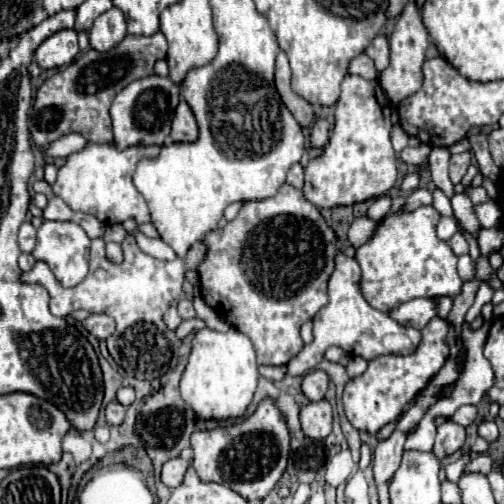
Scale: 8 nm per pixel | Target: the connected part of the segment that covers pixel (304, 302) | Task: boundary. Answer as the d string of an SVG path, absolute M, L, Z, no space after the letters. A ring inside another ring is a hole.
M282 184L276 196L246 202L238 216L224 228L210 232L204 238L204 244L208 246L208 256L198 268L204 302L216 310L228 326L244 332L252 340L258 364L288 364L290 358L304 348L300 326L314 318L314 314L328 302L326 288L334 272L334 258L338 254L336 232L326 224L320 210L304 198L302 190Z

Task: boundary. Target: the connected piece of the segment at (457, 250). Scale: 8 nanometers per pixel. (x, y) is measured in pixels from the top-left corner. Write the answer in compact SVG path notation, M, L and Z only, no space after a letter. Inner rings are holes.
M456 232L456 234L448 240L448 244L450 244L450 248L454 250L454 254L456 254L456 256L468 254L468 242L464 240L464 236L462 236L460 232Z

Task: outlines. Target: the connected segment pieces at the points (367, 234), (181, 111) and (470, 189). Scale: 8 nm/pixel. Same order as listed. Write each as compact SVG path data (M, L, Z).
M356 218L348 230L348 242L354 246L354 248L360 248L366 240L372 238L374 234L374 228L376 228L376 222L370 220L370 218Z
M180 100L178 108L176 108L170 138L174 142L194 142L198 138L198 126L196 126L194 114L192 114L190 106L184 100Z
M466 186L464 188L464 194L474 202L474 204L480 204L480 202L486 202L488 200L488 194L486 194L486 190L484 190L484 186Z

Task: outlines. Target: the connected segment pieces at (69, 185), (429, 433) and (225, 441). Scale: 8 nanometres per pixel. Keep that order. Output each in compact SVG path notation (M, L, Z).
M88 144L84 150L70 154L66 164L58 170L58 178L52 184L52 192L62 198L72 210L92 214L104 224L122 224L128 218L136 218L138 224L150 222L148 206L142 194L134 188L132 176L136 164L144 156L156 156L158 146L132 146L118 150L114 144Z
M432 406L424 418L420 420L420 424L416 426L414 432L408 434L404 448L406 450L422 450L422 452L430 452L434 446L434 416L436 416L436 406Z
M268 398L258 406L258 410L252 416L240 418L232 426L194 432L192 450L192 466L200 480L224 484L226 488L232 488L246 500L258 502L272 492L272 488L284 474L290 450L290 434L286 422L280 418L276 402Z

